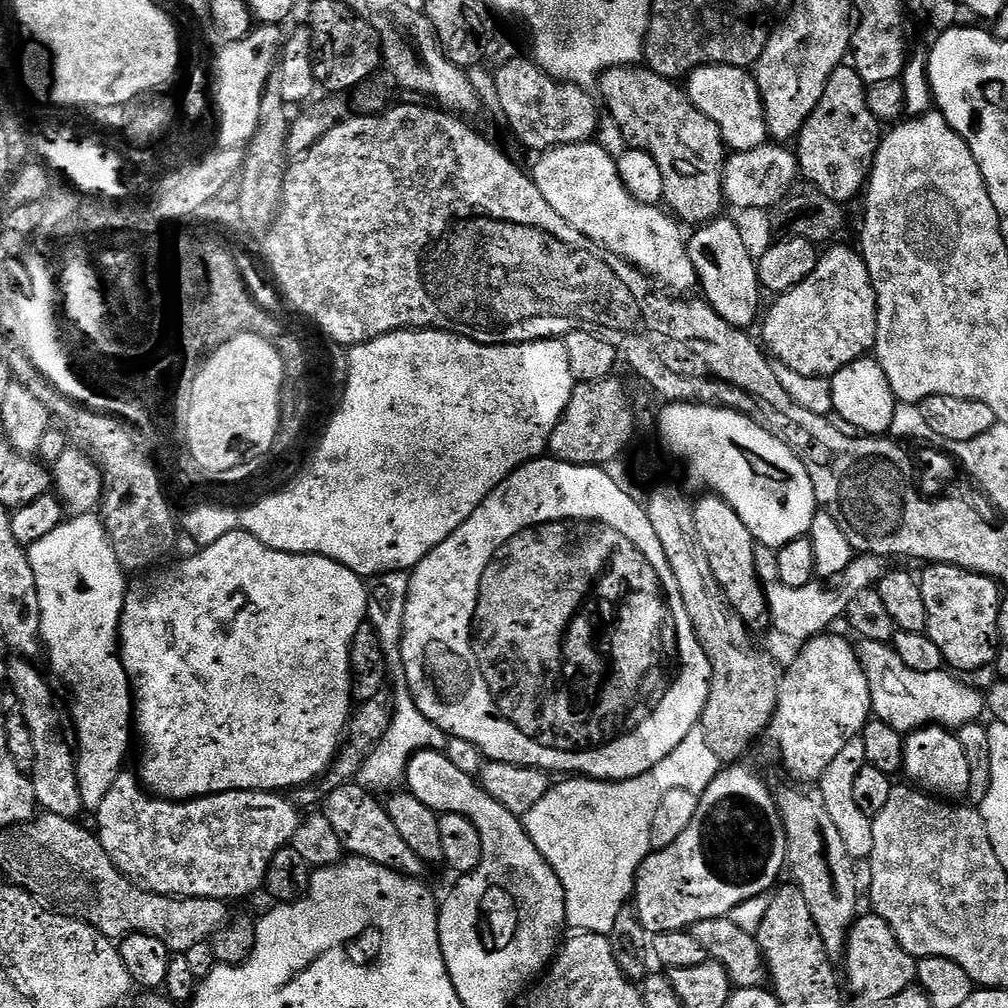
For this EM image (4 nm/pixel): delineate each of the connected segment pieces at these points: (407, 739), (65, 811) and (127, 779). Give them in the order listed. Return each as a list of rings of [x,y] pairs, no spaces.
[[[400,686],[396,696],[394,694],[394,707],[391,709],[389,728],[361,767],[358,775],[359,783],[369,790],[377,790],[376,788],[395,789],[404,779],[404,772],[408,769],[408,759],[411,758],[413,752],[421,752],[424,748],[440,750],[445,747],[445,744],[445,733],[441,732],[439,726],[427,720],[418,711],[407,687]]]
[[[11,659],[6,682],[9,682],[14,692],[20,717],[26,722],[26,728],[30,732],[34,763],[28,777],[34,788],[36,802],[44,812],[75,819],[84,808],[78,790],[75,753],[69,743],[66,745],[63,734],[58,731],[60,716],[49,686],[36,669],[27,668],[25,664],[27,663],[23,659]]]
[[[128,770],[121,771],[112,788],[106,790],[102,802],[94,810],[94,816],[96,816],[94,828],[99,835],[100,844],[118,871],[127,876],[133,884],[140,885],[147,892],[156,892],[160,896],[185,896],[186,898],[233,902],[232,900],[240,900],[243,896],[250,895],[251,892],[261,891],[264,888],[270,858],[274,858],[279,848],[287,848],[291,845],[294,830],[298,828],[302,819],[301,813],[292,805],[291,799],[274,792],[217,792],[215,796],[197,796],[195,800],[161,800],[149,795],[142,787],[141,781],[133,773],[132,776]]]

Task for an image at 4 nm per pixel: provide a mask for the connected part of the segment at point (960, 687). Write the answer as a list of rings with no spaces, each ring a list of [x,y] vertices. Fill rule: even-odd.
[[[860,640],[858,653],[866,681],[869,682],[871,715],[896,732],[907,734],[929,726],[959,730],[964,724],[977,723],[981,719],[980,715],[985,715],[985,693],[955,680],[960,678],[951,671],[923,673],[912,670],[902,662],[892,646],[873,640]]]

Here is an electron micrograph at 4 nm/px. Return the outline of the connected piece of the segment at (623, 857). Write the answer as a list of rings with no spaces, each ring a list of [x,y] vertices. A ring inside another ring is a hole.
[[[696,727],[694,730],[690,730],[690,734],[686,734],[686,738],[682,738],[682,742],[678,742],[678,746],[674,746],[674,750],[670,750],[670,754],[666,754],[666,758],[662,758],[662,762],[658,762],[658,766],[654,766],[646,774],[635,776],[629,780],[561,779],[564,781],[562,781],[561,784],[559,781],[559,783],[544,795],[542,802],[538,802],[538,806],[534,806],[523,816],[524,828],[530,834],[534,846],[538,846],[542,858],[546,858],[546,862],[552,867],[554,874],[558,874],[558,878],[562,882],[564,897],[566,898],[567,927],[569,929],[575,930],[577,933],[593,932],[599,936],[610,936],[614,922],[617,921],[618,914],[626,907],[630,897],[633,895],[633,884],[636,880],[636,872],[639,867],[642,866],[643,860],[653,851],[653,846],[650,842],[650,825],[654,822],[654,814],[658,810],[658,802],[662,802],[662,794],[670,794],[670,790],[690,790],[691,792],[701,794],[714,782],[721,769],[722,765],[720,760],[714,758],[714,750],[710,750],[709,744],[706,743],[706,734],[700,727]]]

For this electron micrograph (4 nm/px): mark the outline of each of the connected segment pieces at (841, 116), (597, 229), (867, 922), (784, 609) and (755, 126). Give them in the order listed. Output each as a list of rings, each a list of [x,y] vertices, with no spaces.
[[[841,66],[830,74],[826,82],[826,90],[810,118],[804,123],[804,129],[799,134],[800,150],[795,153],[799,164],[799,175],[807,183],[814,185],[826,198],[834,198],[834,202],[847,205],[856,195],[859,197],[865,191],[868,177],[872,174],[872,166],[876,163],[876,152],[880,149],[882,125],[870,114],[868,105],[868,89],[864,79],[858,75],[855,68]]]
[[[596,143],[560,144],[539,153],[540,161],[530,168],[530,175],[538,190],[542,190],[542,198],[546,198],[546,202],[550,202],[550,206],[554,206],[554,210],[558,210],[558,214],[562,214],[562,218],[566,218],[566,222],[574,226],[574,230],[586,234],[586,238],[618,254],[653,281],[661,280],[665,289],[676,294],[691,293],[688,291],[692,287],[695,289],[698,281],[694,263],[688,253],[686,232],[683,232],[685,229],[663,207],[638,202],[638,198],[634,198],[622,182],[617,157],[611,156],[602,145]]]
[[[873,912],[867,915],[857,917],[848,933],[842,966],[846,968],[849,990],[870,1006],[875,1006],[894,998],[915,983],[918,962],[914,956],[901,948],[885,919]]]
[[[860,554],[850,561],[849,566],[834,582],[813,582],[806,586],[786,586],[779,582],[769,583],[766,588],[768,598],[768,615],[773,624],[788,640],[807,642],[816,636],[823,636],[836,619],[843,617],[848,611],[854,594],[863,588],[871,588],[886,571],[885,561],[879,556]]]
[[[711,64],[705,68],[695,68],[686,77],[686,91],[690,102],[718,126],[725,145],[733,153],[762,147],[769,139],[762,98],[755,75],[747,68]]]

